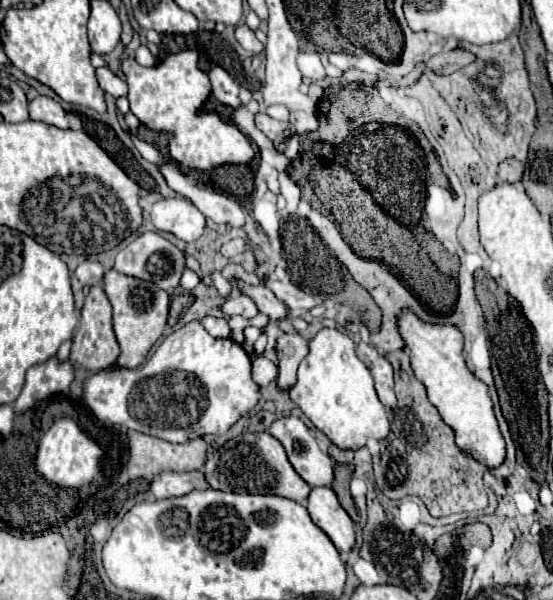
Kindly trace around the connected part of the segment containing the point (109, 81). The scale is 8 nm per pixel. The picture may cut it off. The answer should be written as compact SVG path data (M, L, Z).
M98 69L96 75L98 75L98 81L100 81L100 87L102 87L106 93L110 93L112 97L118 99L118 97L124 97L124 95L128 93L126 81L122 81L120 77L116 77L110 69Z

